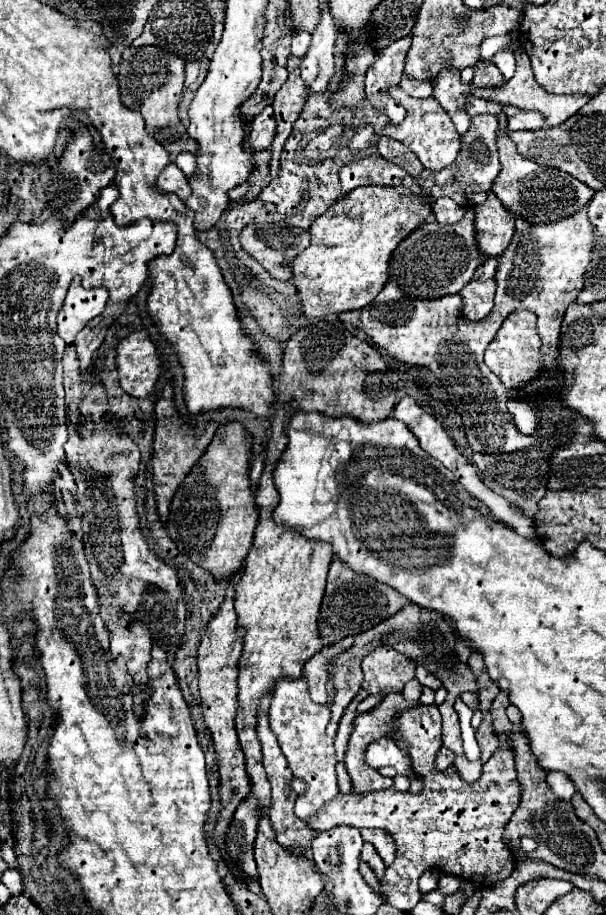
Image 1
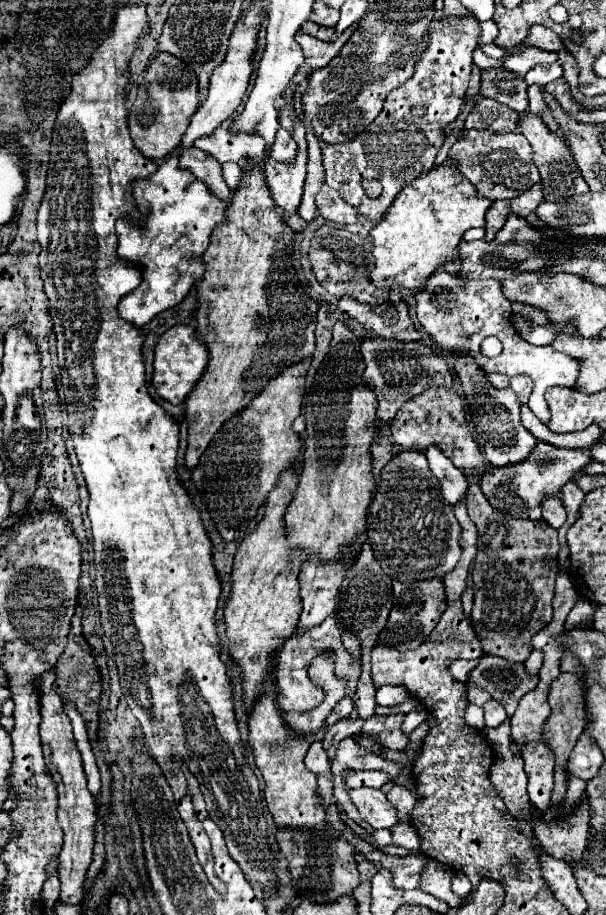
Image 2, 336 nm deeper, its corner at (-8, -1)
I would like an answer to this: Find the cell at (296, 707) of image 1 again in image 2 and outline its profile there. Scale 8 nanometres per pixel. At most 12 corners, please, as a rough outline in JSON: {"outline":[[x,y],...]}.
{"outline":[[334,617],[294,631],[278,653],[280,709],[310,711],[326,693],[308,667],[336,653],[336,677],[353,696],[362,665],[342,645]]}

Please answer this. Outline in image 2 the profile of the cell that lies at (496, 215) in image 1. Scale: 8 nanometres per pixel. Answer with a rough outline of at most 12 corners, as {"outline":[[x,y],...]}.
{"outline":[[534,185],[512,199],[512,213],[526,217],[544,201],[542,187]]}

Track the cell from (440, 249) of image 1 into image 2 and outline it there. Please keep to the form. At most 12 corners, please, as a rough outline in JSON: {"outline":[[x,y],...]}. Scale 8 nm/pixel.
{"outline":[[494,201],[486,215],[486,237],[492,241],[510,213],[510,201]]}

